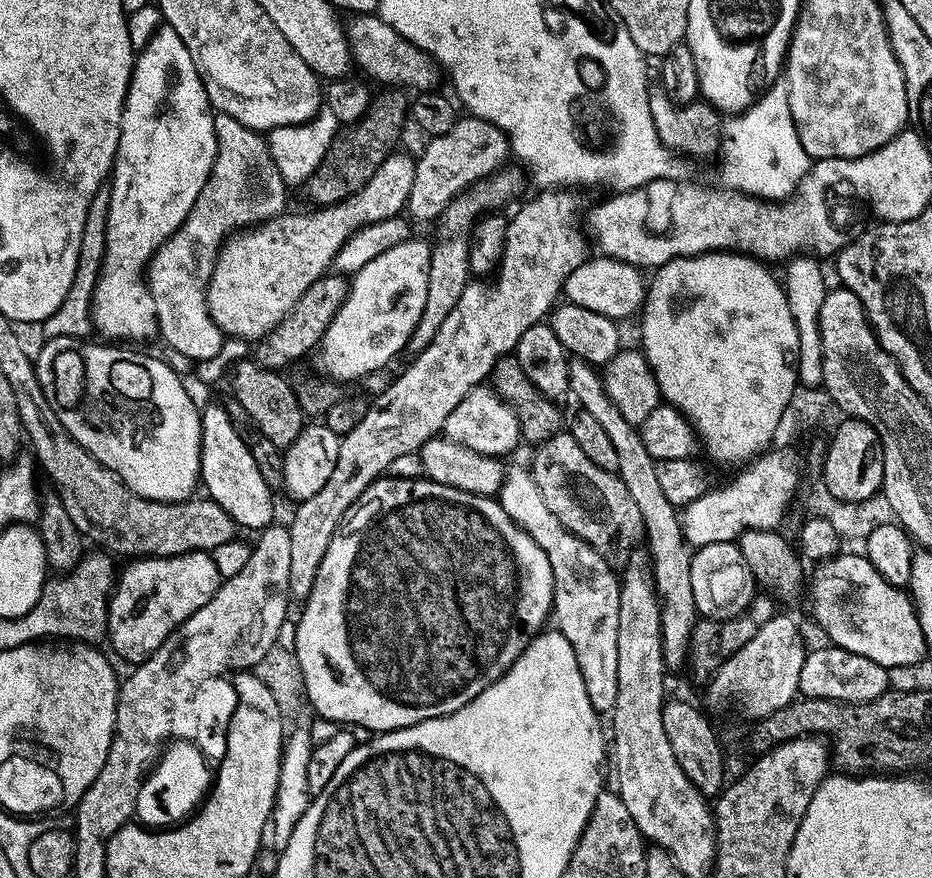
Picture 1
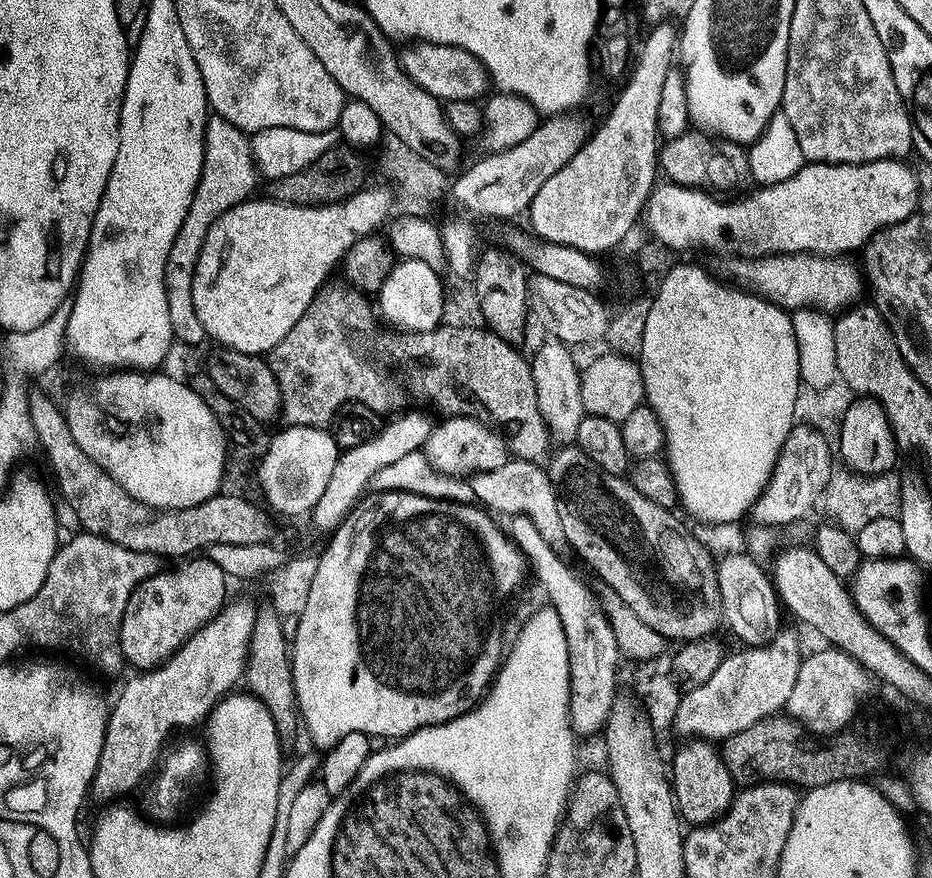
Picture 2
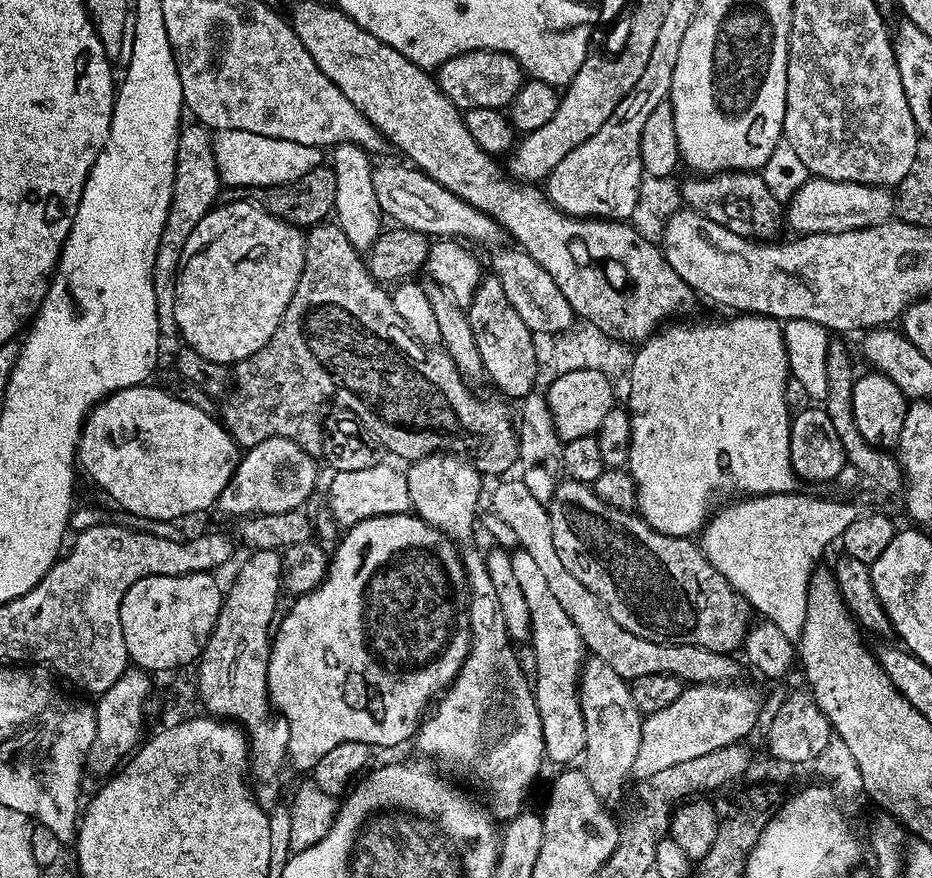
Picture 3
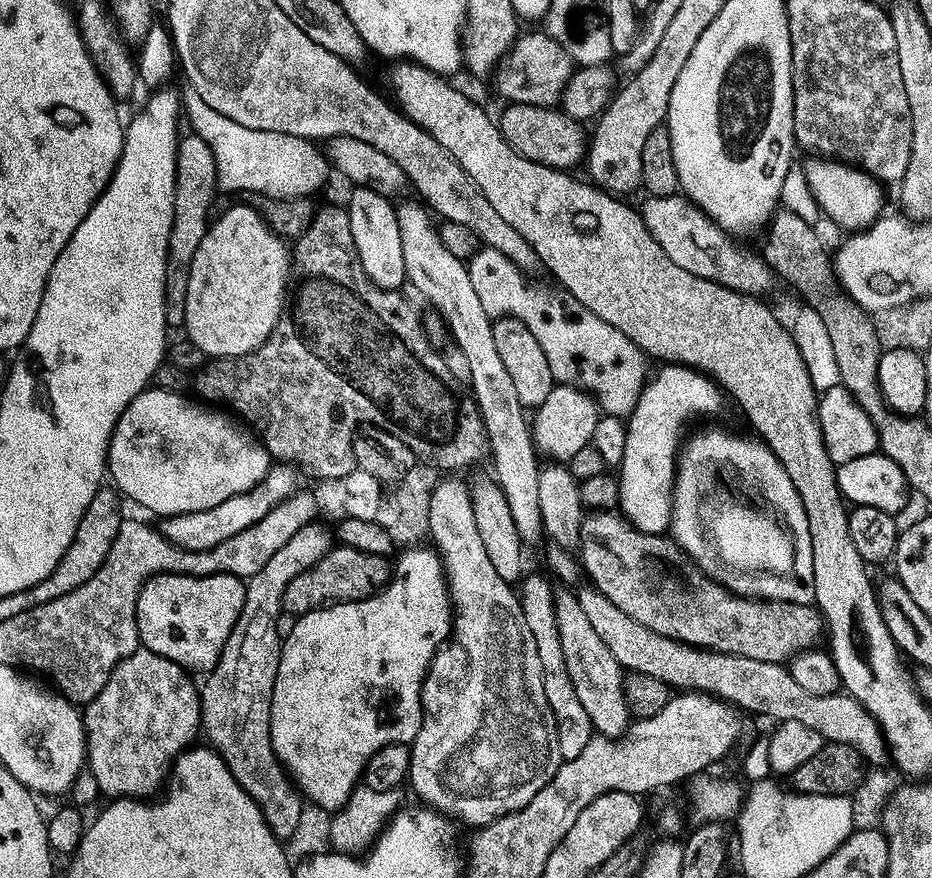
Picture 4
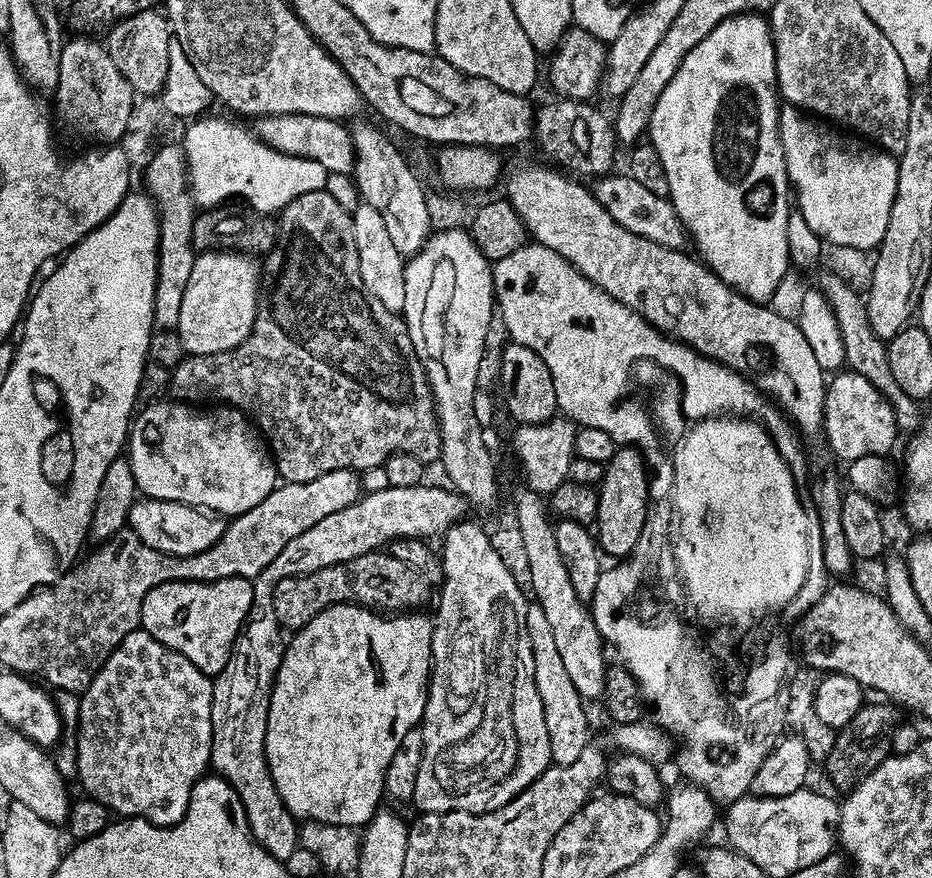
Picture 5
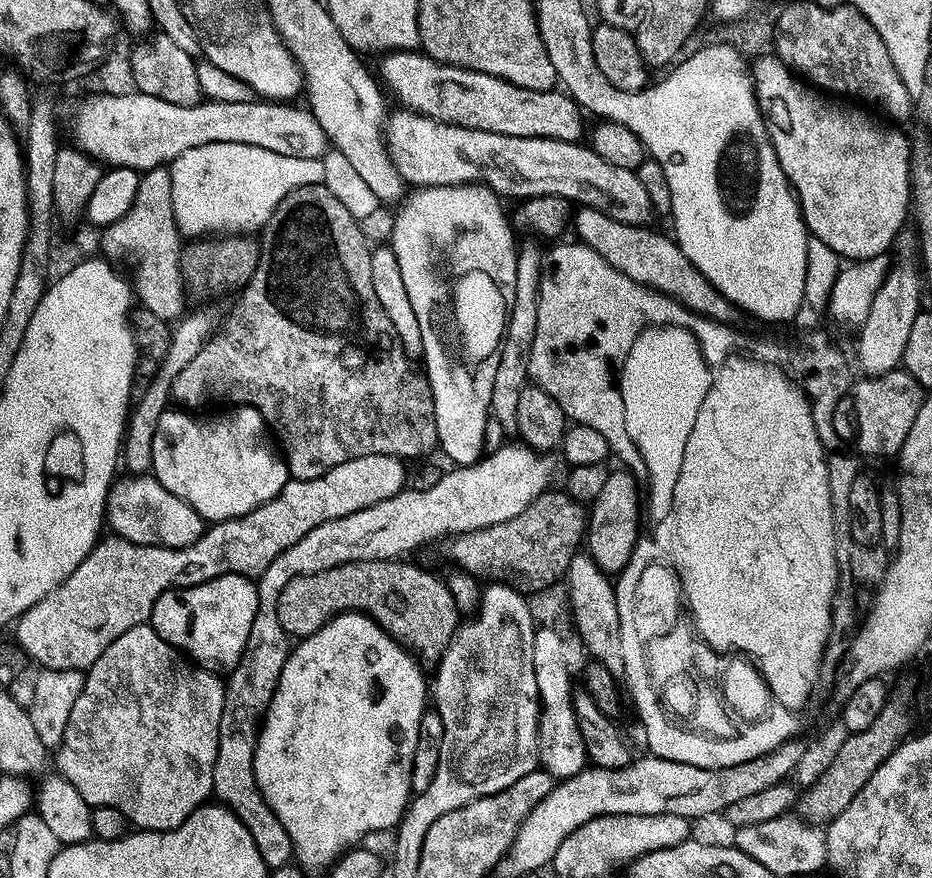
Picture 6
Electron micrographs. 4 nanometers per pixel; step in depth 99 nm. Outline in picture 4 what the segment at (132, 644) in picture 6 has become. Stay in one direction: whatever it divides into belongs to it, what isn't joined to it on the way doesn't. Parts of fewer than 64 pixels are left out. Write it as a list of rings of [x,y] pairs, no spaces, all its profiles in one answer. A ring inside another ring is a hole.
[[[140,646],[122,662],[118,662],[106,686],[102,686],[98,698],[91,700],[83,709],[84,742],[88,751],[86,768],[97,779],[105,797],[148,798],[161,791],[172,761],[202,732],[197,704],[200,688],[191,679],[195,680],[182,665],[170,662],[170,658],[162,658],[162,654],[154,654],[149,648]],[[103,748],[113,748],[116,752],[100,752]]]

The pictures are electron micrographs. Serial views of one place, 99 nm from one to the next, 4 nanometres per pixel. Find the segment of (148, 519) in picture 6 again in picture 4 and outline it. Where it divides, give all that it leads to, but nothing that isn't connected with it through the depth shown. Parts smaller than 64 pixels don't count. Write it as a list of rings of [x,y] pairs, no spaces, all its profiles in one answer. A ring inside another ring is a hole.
[[[283,462],[273,463],[264,476],[264,481],[255,484],[249,492],[236,494],[225,502],[220,502],[218,506],[211,507],[208,511],[192,511],[186,515],[165,517],[159,523],[159,530],[168,541],[174,542],[180,548],[212,549],[220,542],[226,542],[228,538],[234,537],[239,531],[246,530],[246,527],[254,522],[260,521],[274,506],[297,491],[297,478],[300,476],[295,465]]]

